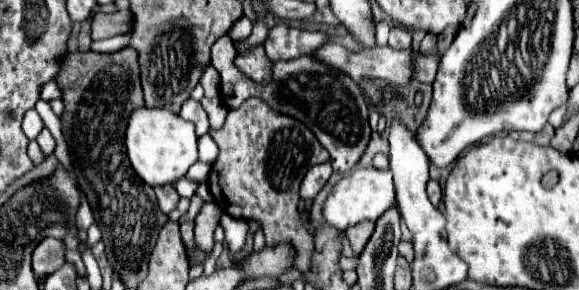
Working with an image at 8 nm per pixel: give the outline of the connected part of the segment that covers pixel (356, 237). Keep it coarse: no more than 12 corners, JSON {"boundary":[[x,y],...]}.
{"boundary":[[362,221],[348,227],[344,233],[360,253],[368,235],[372,235],[374,221]]}

